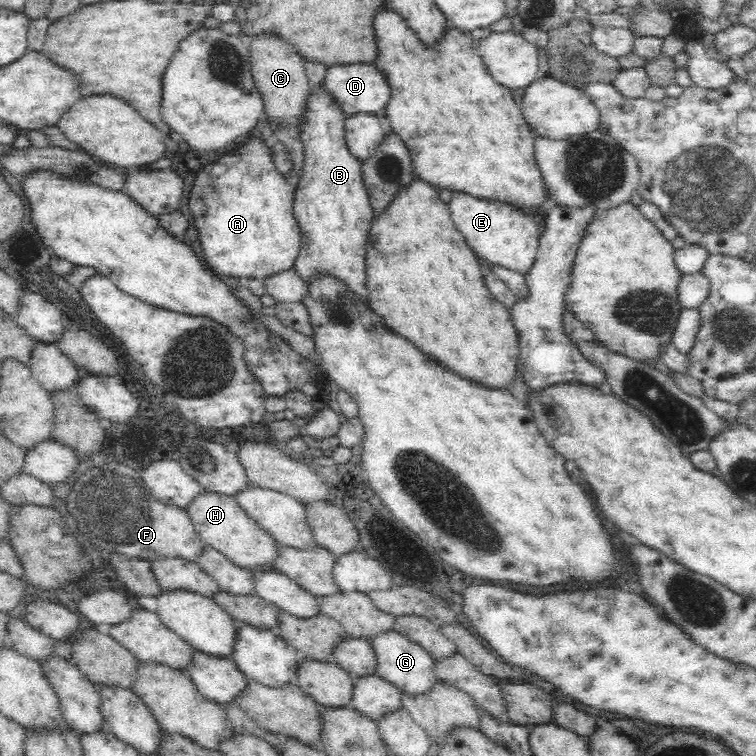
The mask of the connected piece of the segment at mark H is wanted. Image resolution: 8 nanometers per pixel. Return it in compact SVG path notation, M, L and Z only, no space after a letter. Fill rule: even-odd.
M202 490L185 509L204 545L222 552L236 566L251 569L266 563L274 564L277 542L266 529L245 513L234 496Z

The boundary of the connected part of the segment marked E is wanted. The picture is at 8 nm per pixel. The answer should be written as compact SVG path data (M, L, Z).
M451 192L451 195L452 199L448 205L454 226L476 252L478 258L490 266L502 266L523 275L532 270L538 254L544 220L526 216L503 202L482 200L459 192Z

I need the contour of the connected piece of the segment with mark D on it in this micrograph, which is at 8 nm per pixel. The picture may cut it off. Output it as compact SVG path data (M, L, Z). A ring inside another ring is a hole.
M374 62L343 64L327 67L325 80L331 94L339 101L346 116L356 113L374 113L384 110L391 98L391 88L382 70Z

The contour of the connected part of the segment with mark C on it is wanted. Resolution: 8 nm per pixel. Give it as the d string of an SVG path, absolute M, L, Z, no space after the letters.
M272 32L246 34L251 56L251 73L255 86L264 99L264 110L272 123L290 123L298 125L306 100L310 96L308 79L305 73L305 60L296 52L296 48Z

